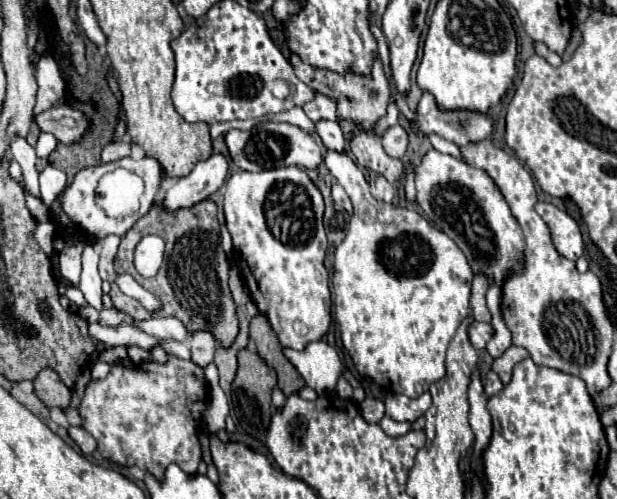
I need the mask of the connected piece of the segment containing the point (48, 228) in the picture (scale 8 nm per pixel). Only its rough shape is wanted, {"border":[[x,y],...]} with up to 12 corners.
{"border":[[44,221],[32,231],[32,237],[46,255],[54,253],[52,238],[56,223]]}

